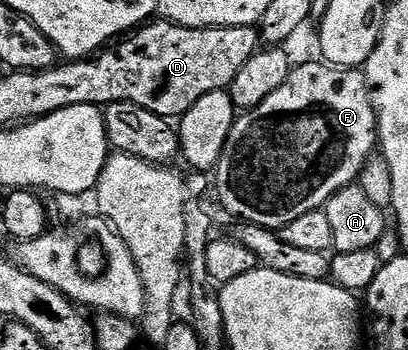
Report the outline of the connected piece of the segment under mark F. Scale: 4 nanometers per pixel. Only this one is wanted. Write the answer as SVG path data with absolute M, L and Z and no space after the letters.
M318 62L298 66L274 95L237 116L214 170L214 193L216 189L225 211L241 222L278 231L286 223L294 223L294 219L306 215L306 211L323 209L339 189L353 184L377 145L372 93L361 70Z

